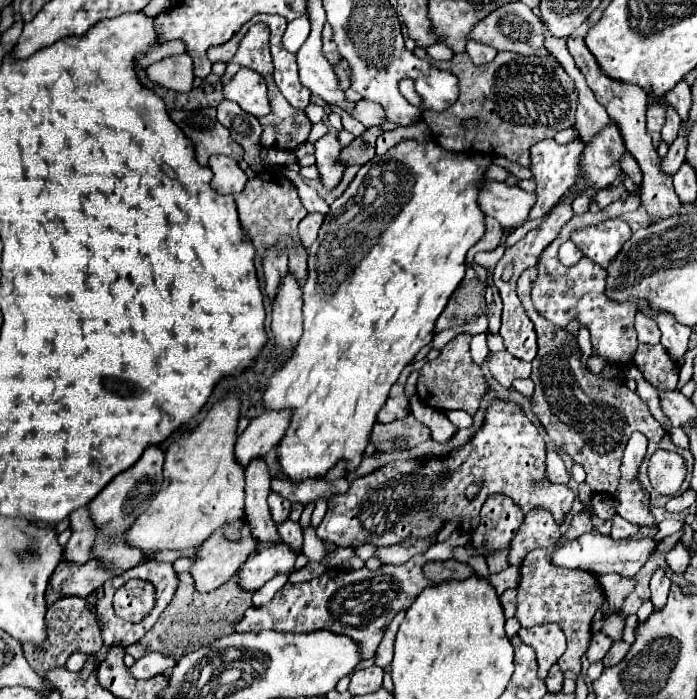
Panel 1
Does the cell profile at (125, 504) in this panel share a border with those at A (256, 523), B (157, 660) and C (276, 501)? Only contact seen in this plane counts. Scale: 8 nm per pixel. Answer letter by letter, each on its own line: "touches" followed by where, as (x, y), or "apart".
A: apart
B: apart
C: apart

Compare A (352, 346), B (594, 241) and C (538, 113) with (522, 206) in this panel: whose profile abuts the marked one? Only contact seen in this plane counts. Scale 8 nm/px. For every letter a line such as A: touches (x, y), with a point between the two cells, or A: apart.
A: touches (477, 200)
B: apart
C: apart

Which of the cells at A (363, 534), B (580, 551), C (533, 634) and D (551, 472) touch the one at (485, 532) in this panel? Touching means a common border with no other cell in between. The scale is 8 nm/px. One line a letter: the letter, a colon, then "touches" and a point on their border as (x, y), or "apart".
A: touches (504, 495)
B: apart
C: apart
D: apart

